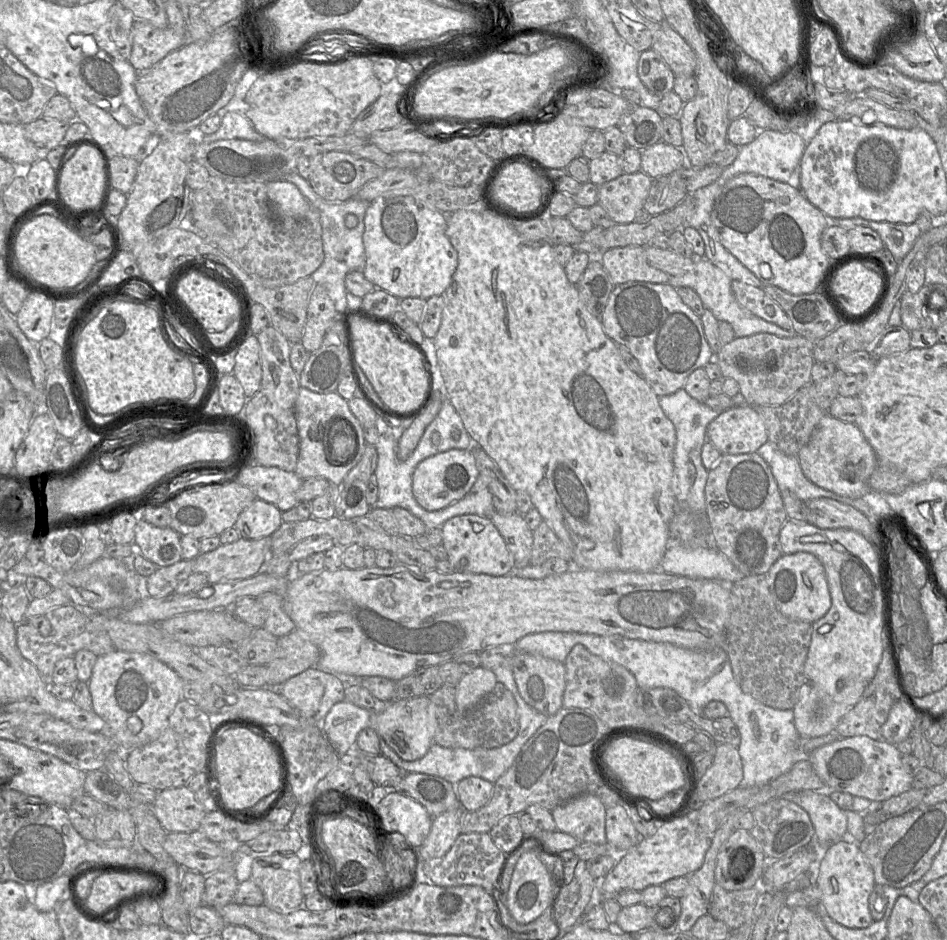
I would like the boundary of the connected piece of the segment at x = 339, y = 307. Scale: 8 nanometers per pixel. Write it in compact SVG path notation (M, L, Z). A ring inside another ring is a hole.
M297 172L288 174L281 181L293 183L309 201L311 206L320 214L324 261L311 277L316 284L322 285L326 289L338 315L343 316L348 311L345 277L352 271L363 272L366 264L366 254L363 243L363 234L365 231L364 217L371 202L358 198L352 198L343 202L326 201L316 194L308 180L301 177ZM348 214L355 214L358 218L358 224L353 229L349 229L345 225L345 217Z

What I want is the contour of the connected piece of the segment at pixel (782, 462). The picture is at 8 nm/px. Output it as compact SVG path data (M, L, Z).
M767 441L757 451L768 464L780 492L789 490L802 501L826 497L850 505L864 515L874 515L862 498L852 499L823 489L812 483L803 473L797 456L784 454L771 441Z

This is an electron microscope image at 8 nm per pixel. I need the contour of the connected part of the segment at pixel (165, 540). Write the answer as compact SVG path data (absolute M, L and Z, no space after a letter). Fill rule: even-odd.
M138 517L134 555L141 554L158 567L171 566L182 558L181 535L171 527L156 527Z

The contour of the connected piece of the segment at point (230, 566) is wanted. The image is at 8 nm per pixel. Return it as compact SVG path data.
M271 536L221 544L194 559L193 573L207 577L208 583L247 579L261 572L271 555Z

